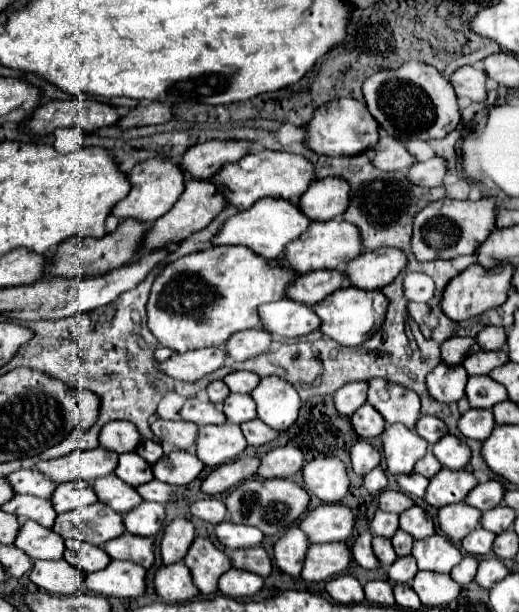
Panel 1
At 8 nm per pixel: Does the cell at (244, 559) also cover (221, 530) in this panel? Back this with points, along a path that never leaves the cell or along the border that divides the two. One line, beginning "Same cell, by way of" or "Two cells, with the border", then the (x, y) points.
Two cells, with the border (227, 551), (237, 549), (248, 549), (260, 545)

